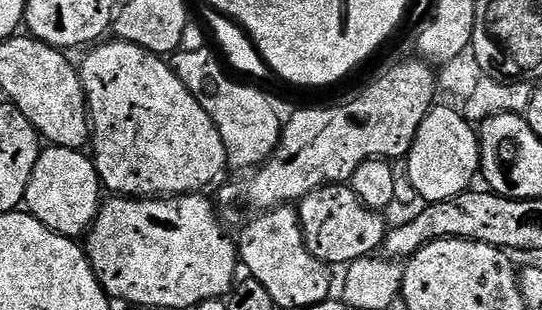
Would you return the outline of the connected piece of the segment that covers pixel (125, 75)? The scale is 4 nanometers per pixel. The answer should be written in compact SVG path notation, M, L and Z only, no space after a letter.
M108 42L93 46L78 67L92 124L90 158L96 164L101 184L107 190L109 187L113 196L137 199L190 195L215 184L228 167L228 151L206 109L198 105L190 89L182 85L161 56L133 43Z

